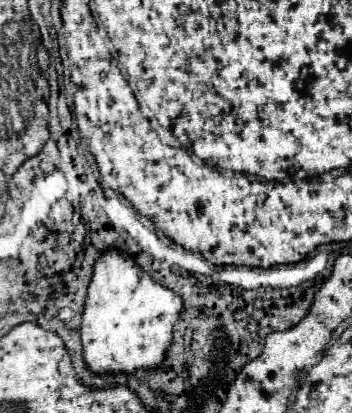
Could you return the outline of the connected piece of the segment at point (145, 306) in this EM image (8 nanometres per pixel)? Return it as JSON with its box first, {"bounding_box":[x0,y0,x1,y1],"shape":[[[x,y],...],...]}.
{"bounding_box":[81,249,183,373],"shape":[[[107,249],[99,255],[89,283],[81,341],[87,367],[101,373],[133,373],[137,369],[157,367],[165,359],[171,343],[171,331],[183,311],[183,299],[163,287],[133,257],[121,249]]]}

